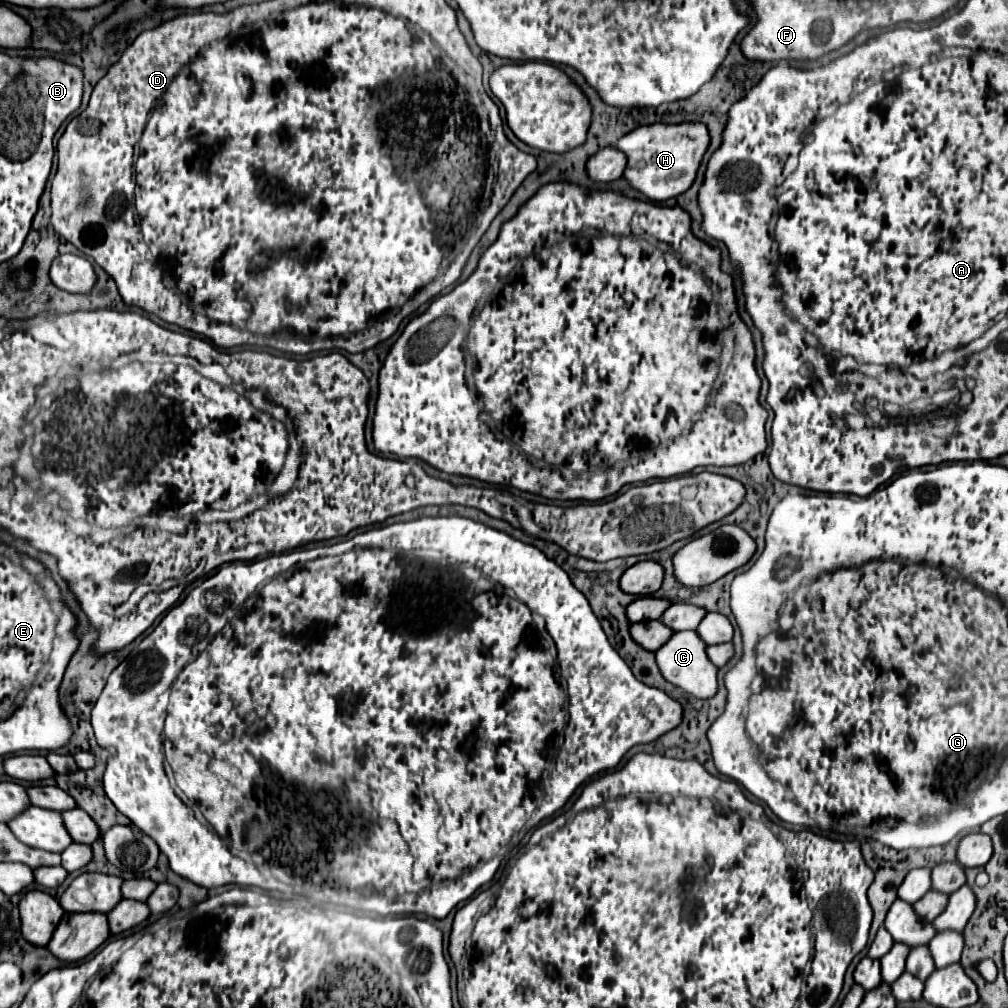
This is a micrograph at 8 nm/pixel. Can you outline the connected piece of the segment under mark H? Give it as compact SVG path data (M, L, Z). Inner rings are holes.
M684 122L684 124L650 124L640 126L618 140L616 148L628 156L628 168L624 170L624 178L632 184L632 188L640 190L650 200L662 202L686 192L696 180L698 166L702 156L710 146L710 134L706 124Z

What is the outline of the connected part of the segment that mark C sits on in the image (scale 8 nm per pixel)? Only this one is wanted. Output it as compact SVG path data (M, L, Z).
M692 630L676 632L656 652L656 662L660 666L662 676L668 682L672 682L674 686L686 690L688 694L692 694L696 698L712 698L718 692L718 668L708 660L706 648L708 648L708 644L704 644L704 640L700 640L698 632L692 632Z

